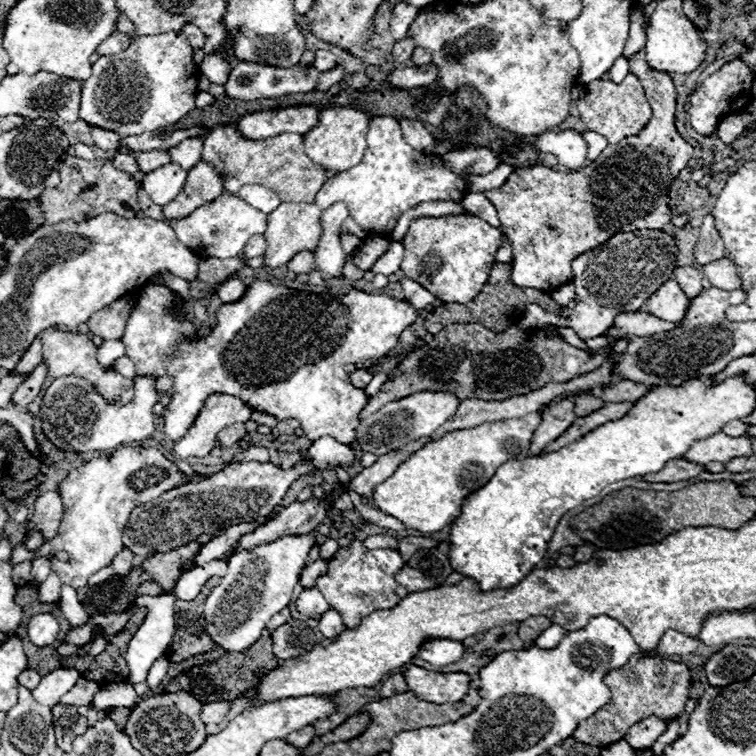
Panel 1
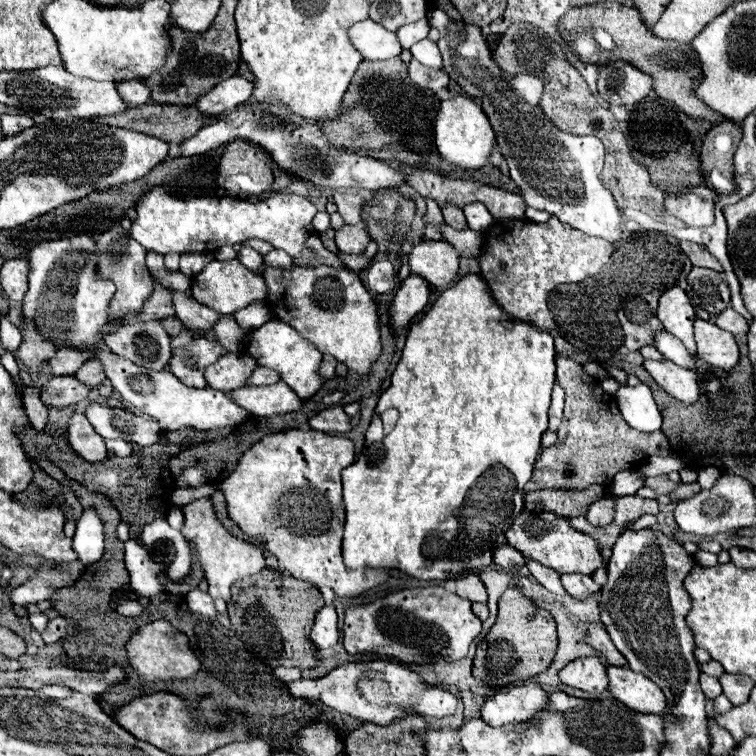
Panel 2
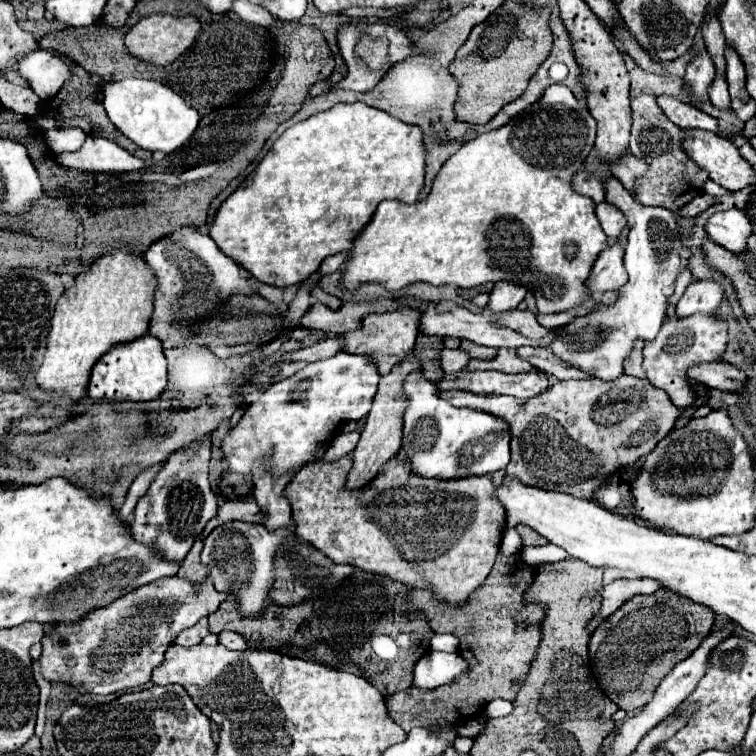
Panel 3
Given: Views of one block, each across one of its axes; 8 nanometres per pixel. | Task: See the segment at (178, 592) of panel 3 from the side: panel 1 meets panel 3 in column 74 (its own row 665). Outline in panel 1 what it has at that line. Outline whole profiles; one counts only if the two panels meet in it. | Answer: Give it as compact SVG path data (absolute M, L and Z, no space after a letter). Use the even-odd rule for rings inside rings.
M632 654L632 658L616 668L610 670L604 676L604 684L610 688L610 702L600 708L600 712L596 712L594 716L590 716L588 720L584 720L582 724L578 724L576 732L572 734L578 742L582 744L590 744L590 746L608 746L612 742L624 740L628 728L648 716L660 716L662 720L670 720L670 718L680 718L680 714L684 712L686 700L690 696L690 688L692 688L692 676L690 676L690 668L682 662L672 662L672 660L662 660L662 658L648 658L638 654Z

